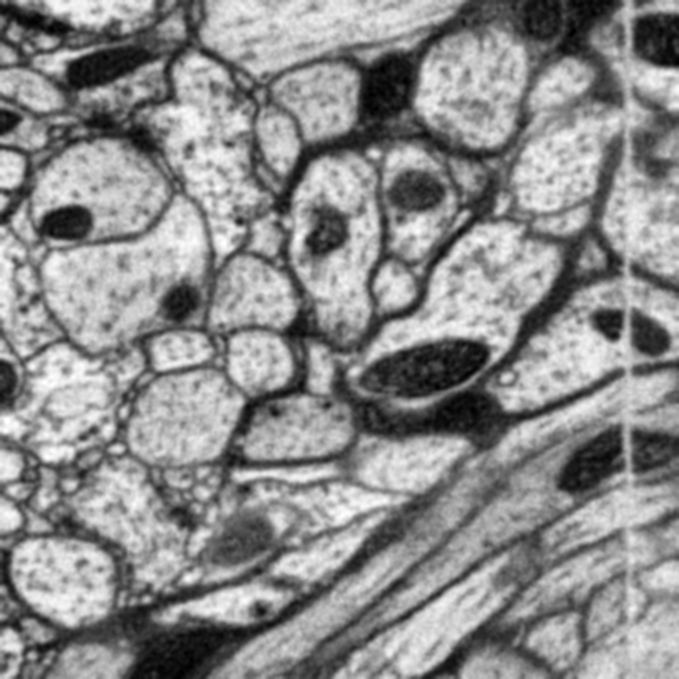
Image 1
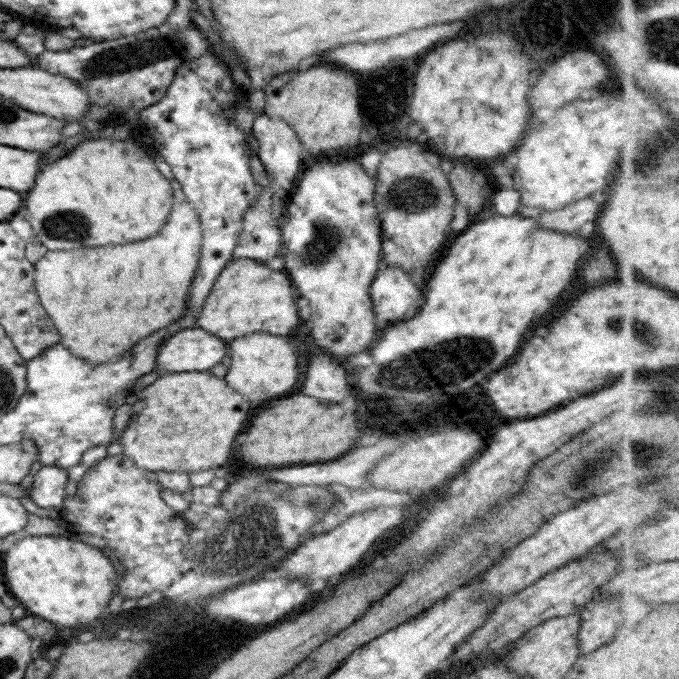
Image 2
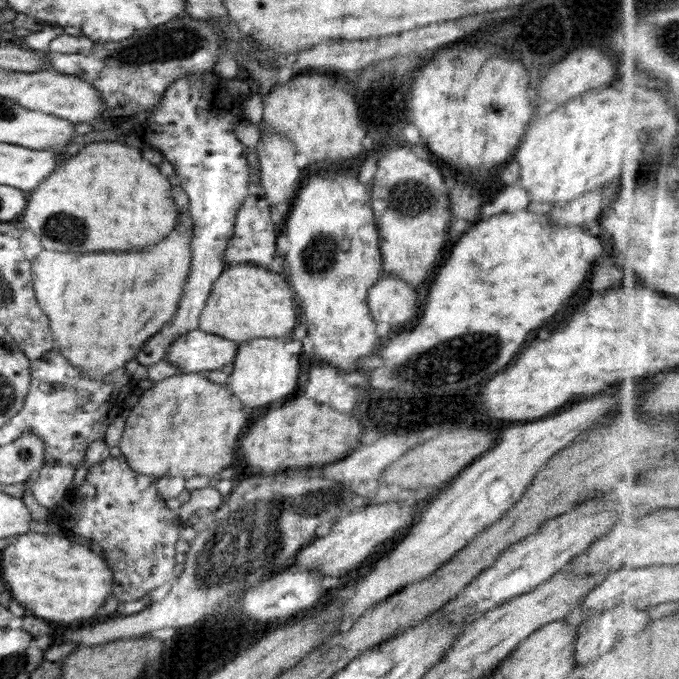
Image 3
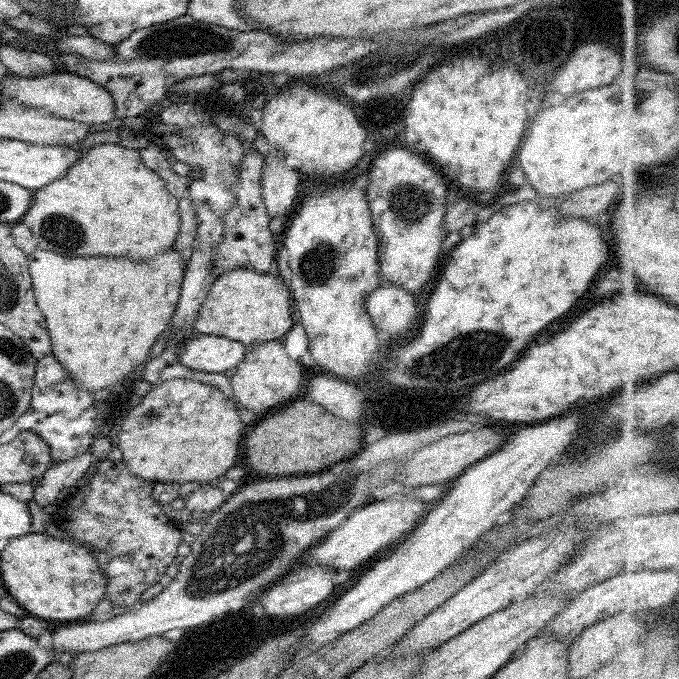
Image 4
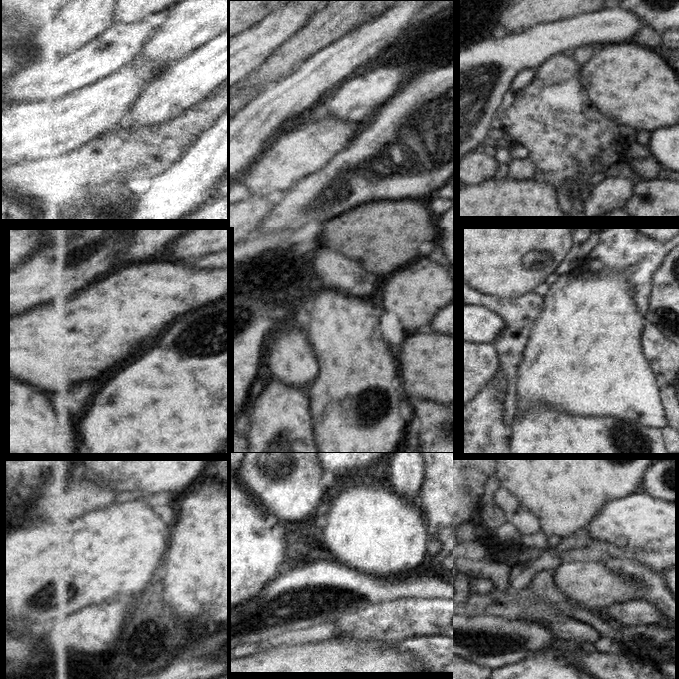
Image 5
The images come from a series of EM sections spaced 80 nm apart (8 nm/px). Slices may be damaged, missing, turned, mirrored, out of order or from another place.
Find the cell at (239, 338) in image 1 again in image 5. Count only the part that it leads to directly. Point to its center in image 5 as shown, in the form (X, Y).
(414, 293)

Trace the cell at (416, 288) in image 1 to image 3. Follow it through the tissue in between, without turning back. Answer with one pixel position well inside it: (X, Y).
(392, 300)

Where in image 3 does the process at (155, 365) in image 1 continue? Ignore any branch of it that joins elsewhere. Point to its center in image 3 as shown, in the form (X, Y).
(198, 351)

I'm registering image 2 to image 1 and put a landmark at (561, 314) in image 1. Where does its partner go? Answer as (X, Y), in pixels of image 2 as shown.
(561, 314)

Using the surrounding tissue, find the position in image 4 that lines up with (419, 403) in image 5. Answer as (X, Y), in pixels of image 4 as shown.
(268, 273)

